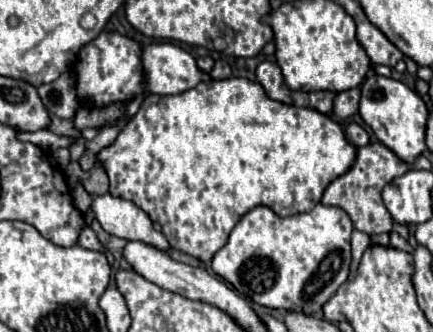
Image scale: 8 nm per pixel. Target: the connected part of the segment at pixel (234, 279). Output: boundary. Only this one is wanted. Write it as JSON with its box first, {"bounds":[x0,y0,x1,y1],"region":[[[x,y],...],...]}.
{"bounds":[213,203,351,315],"region":[[[319,203],[313,211],[291,217],[279,217],[269,207],[255,207],[237,223],[227,245],[213,257],[213,271],[257,305],[317,315],[321,307],[335,295],[337,287],[347,281],[351,263],[351,233],[351,219],[339,207],[325,207]]]}

